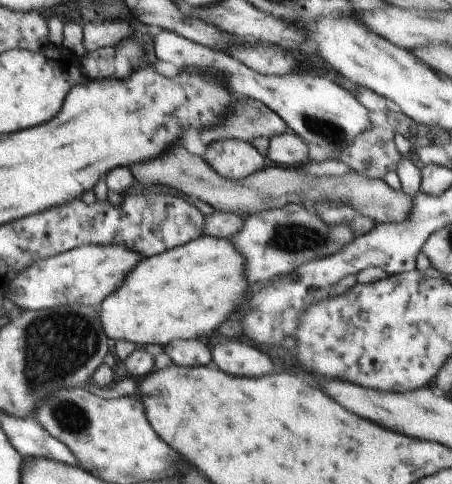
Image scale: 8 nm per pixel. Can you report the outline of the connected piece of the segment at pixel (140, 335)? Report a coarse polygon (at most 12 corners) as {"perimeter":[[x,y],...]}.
{"perimeter":[[230,239],[142,258],[96,307],[112,344],[210,336],[253,290]]}

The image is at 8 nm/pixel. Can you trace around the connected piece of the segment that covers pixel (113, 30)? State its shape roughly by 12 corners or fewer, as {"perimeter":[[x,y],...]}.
{"perimeter":[[127,21],[83,26],[87,52],[115,46],[132,32]]}

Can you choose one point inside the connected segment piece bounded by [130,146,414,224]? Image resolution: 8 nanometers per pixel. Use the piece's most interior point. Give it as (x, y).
(272, 187)

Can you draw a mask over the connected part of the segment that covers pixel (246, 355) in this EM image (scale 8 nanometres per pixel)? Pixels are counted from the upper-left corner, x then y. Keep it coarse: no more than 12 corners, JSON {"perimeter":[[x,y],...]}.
{"perimeter":[[242,340],[218,342],[212,358],[234,376],[274,372],[270,358]]}

